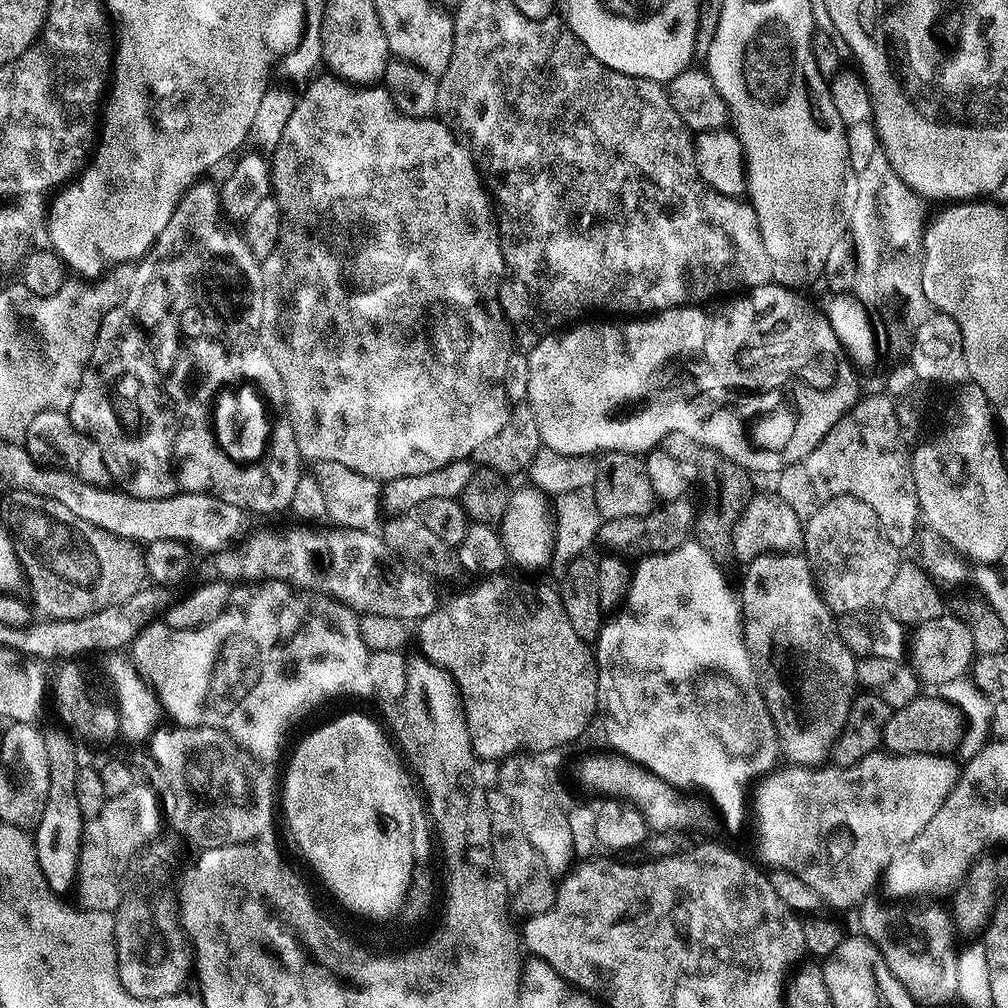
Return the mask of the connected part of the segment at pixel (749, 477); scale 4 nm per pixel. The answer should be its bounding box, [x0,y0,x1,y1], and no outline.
[694,447,754,562]

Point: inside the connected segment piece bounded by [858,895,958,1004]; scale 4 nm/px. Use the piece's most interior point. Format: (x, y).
(911, 960)

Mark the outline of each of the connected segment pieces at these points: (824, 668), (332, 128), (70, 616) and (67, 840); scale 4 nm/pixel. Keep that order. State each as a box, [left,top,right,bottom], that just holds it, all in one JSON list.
[[738,554,858,766],[260,74,514,482],[6,492,149,620],[33,727,85,896]]

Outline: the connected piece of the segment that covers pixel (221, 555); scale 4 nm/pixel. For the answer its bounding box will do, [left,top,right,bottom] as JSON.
[215,526,392,616]

